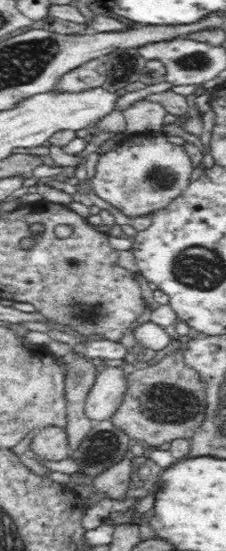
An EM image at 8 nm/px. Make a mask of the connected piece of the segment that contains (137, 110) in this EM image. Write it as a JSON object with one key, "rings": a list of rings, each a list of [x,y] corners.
{"rings":[[[146,98],[135,101],[122,112],[126,119],[125,135],[146,132],[159,134],[164,125],[163,118],[167,115],[162,105]]]}

